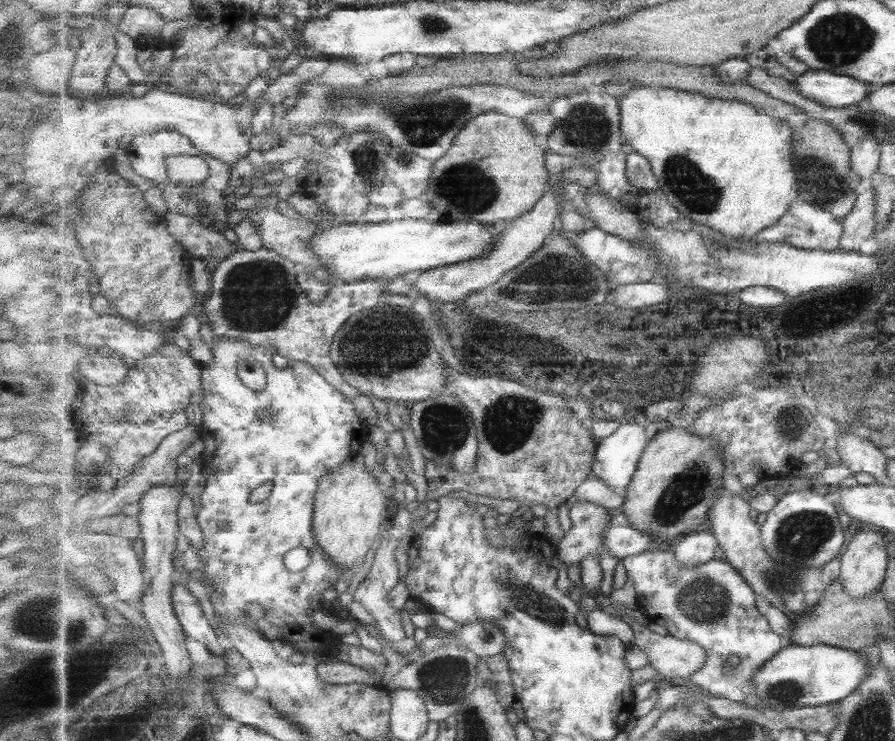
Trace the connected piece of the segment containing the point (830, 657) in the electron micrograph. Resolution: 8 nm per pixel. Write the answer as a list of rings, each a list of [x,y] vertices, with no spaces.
[[[786,645],[762,669],[757,669],[752,678],[754,693],[767,709],[784,710],[825,706],[846,699],[863,682],[870,668],[857,651],[835,646]]]

